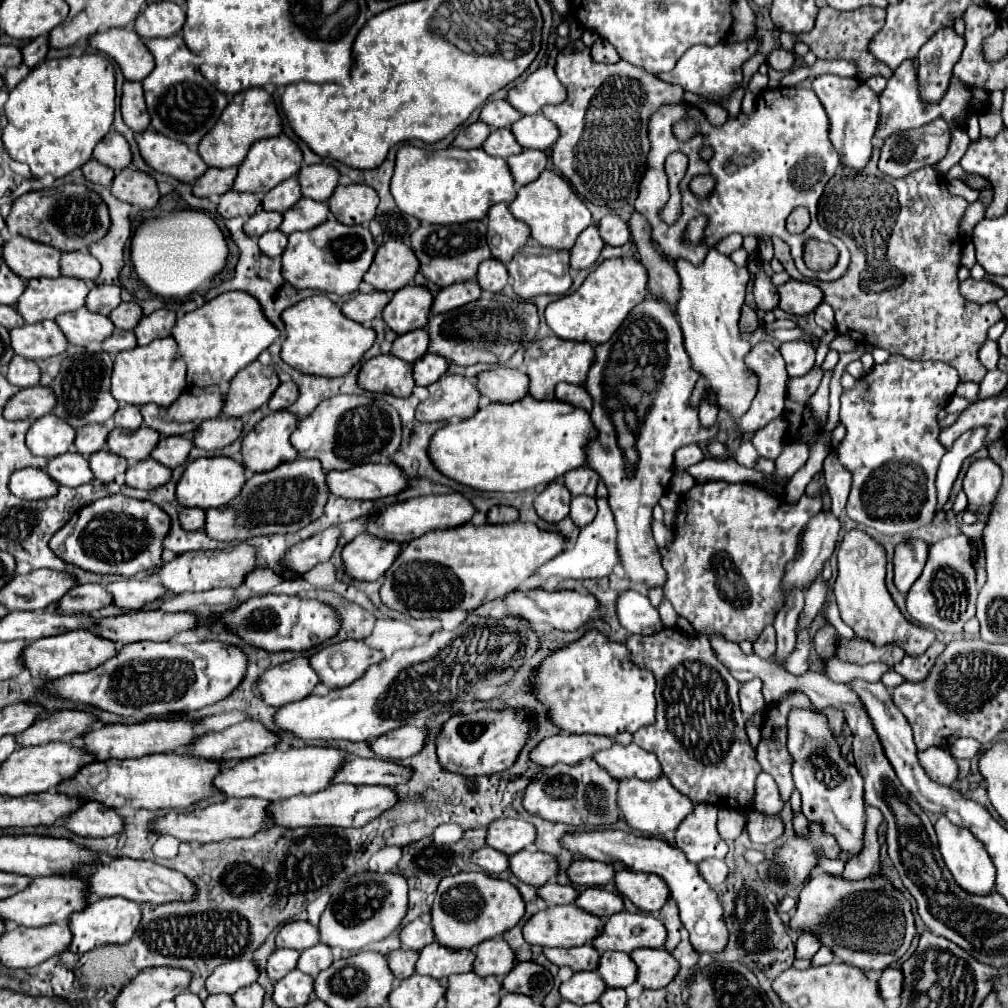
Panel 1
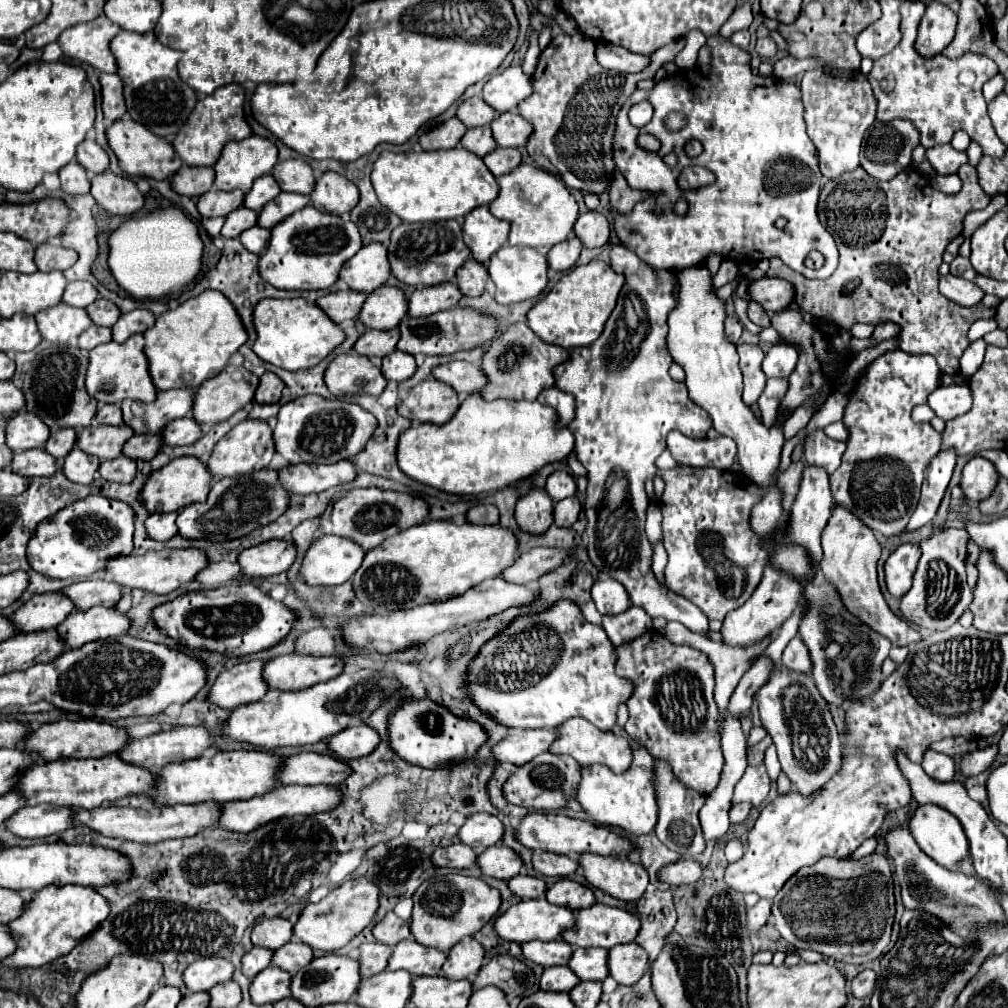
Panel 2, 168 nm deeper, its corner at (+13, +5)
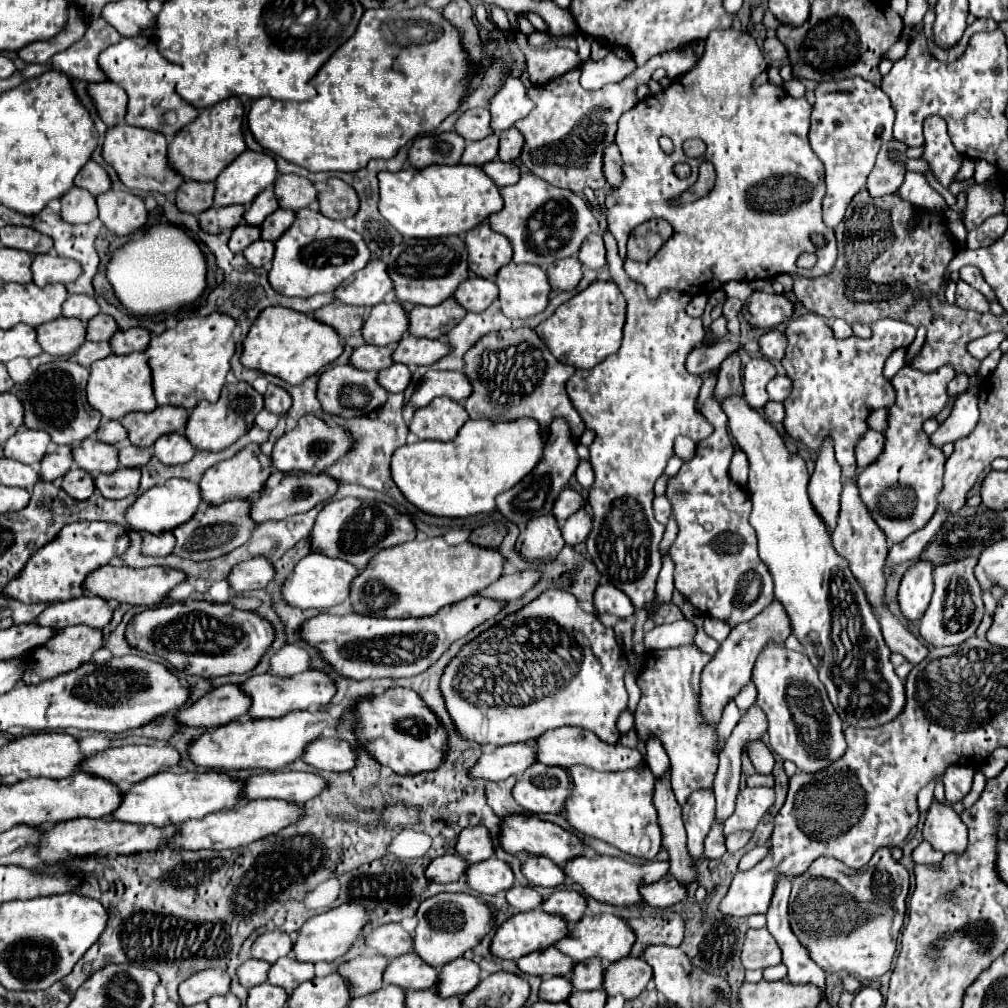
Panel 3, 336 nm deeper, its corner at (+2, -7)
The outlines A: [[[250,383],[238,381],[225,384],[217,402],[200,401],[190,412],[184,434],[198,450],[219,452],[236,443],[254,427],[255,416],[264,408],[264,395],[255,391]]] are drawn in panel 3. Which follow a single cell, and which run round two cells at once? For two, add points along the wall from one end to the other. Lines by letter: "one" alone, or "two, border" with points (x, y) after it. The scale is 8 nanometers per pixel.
A: one

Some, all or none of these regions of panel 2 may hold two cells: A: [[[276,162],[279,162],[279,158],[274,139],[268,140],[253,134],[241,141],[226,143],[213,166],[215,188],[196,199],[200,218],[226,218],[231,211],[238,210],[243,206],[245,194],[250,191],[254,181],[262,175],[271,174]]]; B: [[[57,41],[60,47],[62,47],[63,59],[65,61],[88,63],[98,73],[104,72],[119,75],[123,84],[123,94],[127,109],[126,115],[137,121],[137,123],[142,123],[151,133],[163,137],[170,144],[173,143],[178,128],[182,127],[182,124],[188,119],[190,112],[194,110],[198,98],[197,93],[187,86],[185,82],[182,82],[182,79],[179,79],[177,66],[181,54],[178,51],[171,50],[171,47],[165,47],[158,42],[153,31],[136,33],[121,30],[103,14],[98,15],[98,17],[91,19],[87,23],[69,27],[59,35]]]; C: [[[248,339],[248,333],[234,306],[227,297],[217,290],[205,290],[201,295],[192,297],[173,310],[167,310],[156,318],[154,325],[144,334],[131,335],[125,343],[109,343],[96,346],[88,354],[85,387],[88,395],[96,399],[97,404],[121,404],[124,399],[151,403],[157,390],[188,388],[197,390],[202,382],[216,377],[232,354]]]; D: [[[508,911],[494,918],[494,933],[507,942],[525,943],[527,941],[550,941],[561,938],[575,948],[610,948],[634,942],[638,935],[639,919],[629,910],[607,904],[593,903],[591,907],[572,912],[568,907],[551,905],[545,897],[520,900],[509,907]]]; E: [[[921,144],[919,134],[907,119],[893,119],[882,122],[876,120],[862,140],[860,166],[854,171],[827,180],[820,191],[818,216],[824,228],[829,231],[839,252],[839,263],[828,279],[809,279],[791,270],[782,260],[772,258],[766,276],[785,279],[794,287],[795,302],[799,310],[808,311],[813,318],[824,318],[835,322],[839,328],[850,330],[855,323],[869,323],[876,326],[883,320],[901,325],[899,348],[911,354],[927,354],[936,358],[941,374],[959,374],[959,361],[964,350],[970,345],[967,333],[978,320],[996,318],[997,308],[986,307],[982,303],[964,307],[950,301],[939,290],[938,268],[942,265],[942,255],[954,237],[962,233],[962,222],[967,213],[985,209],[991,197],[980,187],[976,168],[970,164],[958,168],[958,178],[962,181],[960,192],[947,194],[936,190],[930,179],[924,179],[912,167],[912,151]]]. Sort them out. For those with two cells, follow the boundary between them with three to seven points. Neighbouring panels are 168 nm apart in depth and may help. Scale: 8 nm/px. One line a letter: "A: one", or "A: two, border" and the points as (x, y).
A: two, border (214, 189), (224, 191), (239, 189), (245, 193)
B: two, border (120, 29), (109, 41), (109, 51), (115, 61), (117, 73)
C: two, border (143, 334), (143, 352), (149, 377), (156, 390)
D: two, border (575, 912), (574, 924), (567, 928), (560, 935), (561, 937)
E: two, border (861, 165), (868, 174), (882, 181), (891, 178), (900, 170), (911, 165)

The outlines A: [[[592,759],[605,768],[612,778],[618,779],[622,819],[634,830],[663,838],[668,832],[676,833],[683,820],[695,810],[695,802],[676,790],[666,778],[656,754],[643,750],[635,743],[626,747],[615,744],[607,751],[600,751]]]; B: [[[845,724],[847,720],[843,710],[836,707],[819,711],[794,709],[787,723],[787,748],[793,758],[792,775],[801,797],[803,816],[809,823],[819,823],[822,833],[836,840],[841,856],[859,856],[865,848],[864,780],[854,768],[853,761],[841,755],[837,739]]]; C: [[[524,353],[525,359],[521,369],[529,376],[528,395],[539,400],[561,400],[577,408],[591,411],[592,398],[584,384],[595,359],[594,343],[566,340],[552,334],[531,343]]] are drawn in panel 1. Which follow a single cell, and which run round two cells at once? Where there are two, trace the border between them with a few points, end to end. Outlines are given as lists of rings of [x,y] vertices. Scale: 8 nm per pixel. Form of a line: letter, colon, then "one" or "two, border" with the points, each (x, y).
A: two, border (663, 775), (654, 780), (643, 780), (637, 777), (618, 779)
B: two, border (818, 711), (826, 718), (827, 726), (836, 739)
C: two, border (583, 386), (567, 381), (559, 381), (554, 388), (554, 396), (556, 398)

